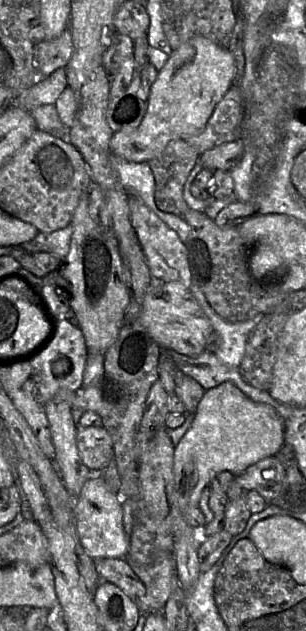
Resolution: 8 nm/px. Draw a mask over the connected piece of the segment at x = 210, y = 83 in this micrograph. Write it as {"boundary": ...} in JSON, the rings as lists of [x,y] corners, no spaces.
{"boundary":[[[204,36],[182,43],[158,72],[146,102],[146,114],[132,132],[119,131],[110,140],[114,156],[129,162],[149,162],[158,157],[167,144],[178,138],[199,134],[207,125],[216,105],[234,85],[235,60],[227,48]]]}

